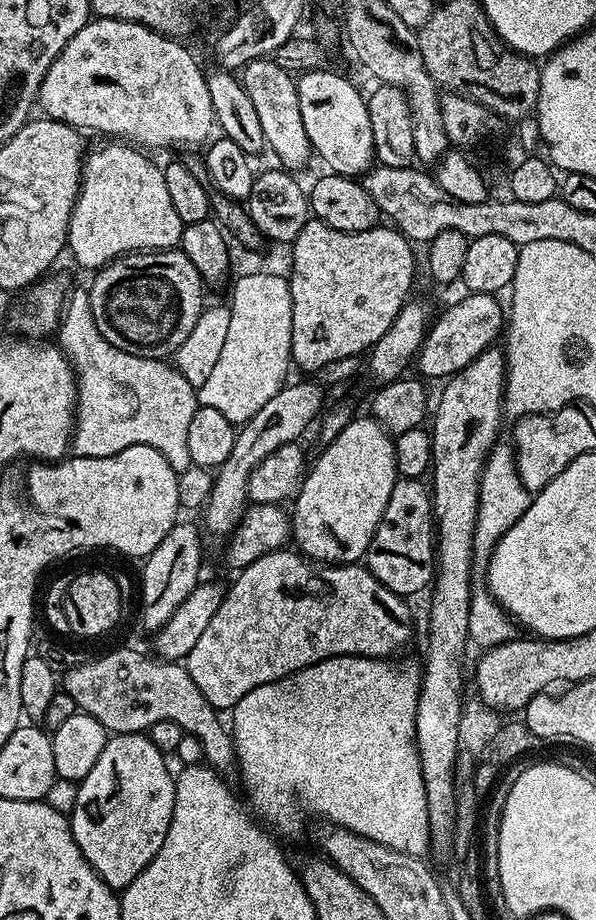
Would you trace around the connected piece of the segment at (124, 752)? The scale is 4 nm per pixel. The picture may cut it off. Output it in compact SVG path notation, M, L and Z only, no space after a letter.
M116 734L105 743L94 766L79 781L70 813L72 837L84 861L107 888L131 888L134 878L146 870L166 838L176 801L176 785L164 760L167 760L165 753L147 735Z

